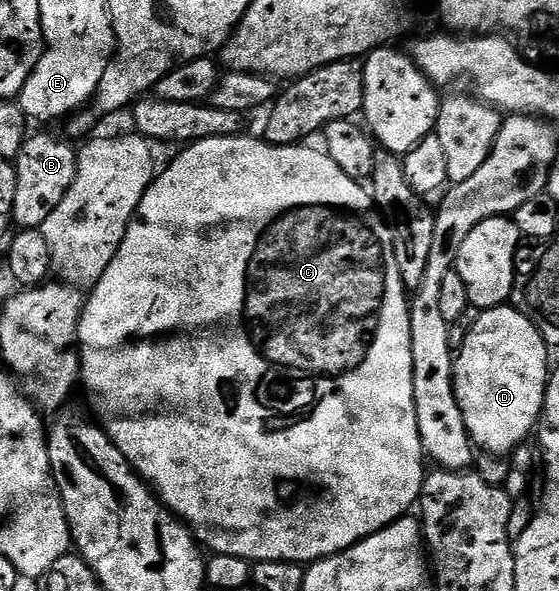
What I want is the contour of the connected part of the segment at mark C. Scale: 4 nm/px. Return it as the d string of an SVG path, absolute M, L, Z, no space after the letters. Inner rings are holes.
M225 134L225 135L224 135L224 136L220 136L220 137L219 137L219 138L205 138L205 139L204 139L204 140L200 140L200 141L199 141L199 142L192 142L192 143L189 143L189 145L187 145L187 146L186 146L186 147L185 147L185 149L183 149L183 150L186 150L186 151L184 151L184 152L183 152L183 154L182 154L182 155L180 155L180 156L179 156L179 158L178 158L178 159L176 159L176 160L175 160L175 162L174 162L174 163L172 163L172 164L171 164L171 166L170 166L170 167L168 167L168 168L167 168L167 170L166 170L166 171L164 171L164 172L163 172L163 174L162 174L162 171L161 171L161 173L159 173L159 174L158 174L158 175L157 175L157 177L155 177L155 179L154 179L154 181L153 181L153 182L151 182L151 183L150 183L150 186L149 186L149 188L148 188L148 189L147 189L147 190L146 190L146 194L145 194L145 196L143 196L143 198L142 198L142 199L141 199L141 200L140 200L140 204L139 204L139 205L138 205L138 210L137 210L137 212L136 212L136 213L134 213L134 218L133 218L133 219L132 219L132 220L131 220L131 222L130 222L130 227L129 227L129 228L128 228L128 229L127 229L127 234L126 234L126 235L125 235L125 236L124 236L124 240L123 240L123 243L122 243L122 244L120 244L120 248L119 248L119 251L118 251L118 252L116 252L116 256L114 256L114 257L113 257L113 258L112 258L112 262L111 262L111 263L110 263L110 264L108 264L108 268L107 268L107 270L106 270L106 271L105 271L105 272L104 272L104 274L103 274L103 275L102 275L102 276L100 276L100 280L99 280L99 282L98 282L98 283L96 283L96 284L95 284L95 286L93 286L93 289L91 289L91 290L90 290L90 291L89 291L89 294L88 294L88 297L87 297L87 298L86 298L86 299L85 299L85 302L84 302L84 305L83 305L83 308L82 308L82 318L81 318L81 319L80 319L80 321L79 321L79 322L78 322L78 348L79 348L79 351L80 351L80 353L81 353L81 356L82 356L82 376L81 376L81 379L80 379L80 382L81 382L81 385L82 385L82 386L83 386L83 387L85 387L85 386L87 386L87 388L88 388L88 389L90 389L90 402L91 402L91 404L92 404L92 405L94 405L94 410L95 410L95 412L96 412L96 413L98 413L98 418L99 418L99 419L98 419L98 418L97 418L97 421L98 421L98 422L99 422L99 423L100 423L100 425L101 425L101 427L102 427L102 429L103 429L103 430L105 430L105 431L106 431L106 434L107 434L107 436L109 436L109 438L110 438L110 439L111 439L111 440L112 440L112 444L116 444L116 448L120 448L120 452L121 452L121 453L122 453L122 454L123 454L123 456L124 456L124 457L126 457L126 459L127 459L127 460L128 460L128 464L129 464L129 465L130 465L130 467L131 467L131 468L133 468L133 470L134 470L134 473L135 473L135 474L137 474L137 475L138 475L138 477L139 477L139 478L141 478L141 479L142 479L142 481L143 481L143 482L145 482L145 483L146 483L146 485L147 485L147 486L149 486L149 487L150 487L150 489L151 489L151 491L153 491L153 493L154 493L154 494L155 494L155 495L156 495L156 497L157 497L157 499L158 499L158 501L159 501L159 502L161 502L161 503L162 503L162 505L163 505L163 506L165 506L165 507L166 507L166 509L167 509L167 510L169 510L169 511L170 511L170 513L171 513L171 514L173 514L173 515L174 515L174 517L175 517L175 518L177 518L177 519L179 519L179 520L181 520L181 521L182 521L182 522L183 522L183 523L185 523L185 525L186 525L186 526L187 526L187 527L190 527L190 528L193 528L193 529L194 529L194 530L195 530L195 531L197 531L197 534L196 534L196 538L197 538L197 541L198 541L198 542L199 542L199 543L201 543L201 545L202 545L202 546L203 546L203 547L205 547L205 549L206 549L206 550L207 550L207 551L210 551L210 552L213 552L213 553L216 553L216 554L227 554L227 555L228 555L228 556L240 556L240 557L241 557L241 558L247 558L247 560L248 560L248 561L250 561L250 563L251 563L251 564L253 564L253 563L256 563L256 562L263 562L263 561L264 561L264 560L284 560L284 561L285 561L285 562L300 562L300 563L303 563L303 564L309 564L309 563L312 563L312 562L319 562L319 561L320 561L320 560L321 560L321 559L322 559L322 558L327 558L327 557L328 557L328 556L332 556L332 555L333 555L333 554L339 554L339 553L340 553L340 552L344 552L344 551L345 551L345 550L347 550L347 549L348 549L348 548L352 548L352 547L353 547L353 546L354 546L354 545L355 545L355 544L356 544L356 543L357 543L357 542L359 542L359 541L360 541L360 540L364 540L364 539L365 539L365 538L367 538L367 537L368 537L368 536L372 536L372 535L373 535L373 534L375 534L375 533L376 533L376 532L378 532L378 531L380 531L380 530L383 530L383 528L385 528L385 527L386 527L386 526L390 526L390 525L391 525L391 523L393 523L393 522L395 522L395 521L396 521L396 520L397 520L397 518L401 518L401 517L403 517L403 516L406 516L406 515L409 515L409 514L410 514L410 513L411 513L411 510L412 510L412 507L413 507L413 506L414 506L414 505L415 505L415 502L416 502L416 501L417 501L417 499L418 499L418 492L419 492L419 490L420 490L420 488L421 488L421 487L422 487L422 480L423 480L423 477L424 477L424 469L423 469L423 470L422 470L422 462L423 462L423 463L424 463L424 455L423 455L423 452L422 452L422 445L421 445L421 444L420 444L420 428L419 428L419 427L418 427L418 425L417 425L417 424L416 424L416 400L415 400L415 399L414 399L414 393L413 393L413 392L412 392L412 332L411 332L411 331L410 331L410 303L409 303L409 301L408 301L408 291L407 291L407 289L406 289L406 286L405 286L405 285L404 285L404 283L402 283L402 277L401 277L401 276L400 276L400 268L396 268L396 252L392 252L392 236L391 236L391 235L390 235L390 233L389 233L389 232L388 232L388 228L387 228L387 227L386 227L386 224L385 224L385 221L384 221L384 219L383 219L383 217L382 217L382 215L381 215L381 214L379 214L379 213L378 213L378 211L377 211L377 210L375 210L375 209L374 209L374 200L373 200L373 198L371 198L371 197L370 197L370 192L369 192L369 189L367 189L367 187L366 187L366 186L365 186L365 185L363 185L363 183L360 183L360 182L357 182L357 181L356 181L356 180L352 180L352 179L351 179L351 178L350 178L350 177L348 177L348 175L347 175L347 174L345 174L345 173L344 173L344 172L340 172L340 168L339 168L339 167L338 167L338 165L336 165L336 163L335 163L335 162L333 162L333 160L332 160L332 159L330 159L330 158L329 158L329 156L327 156L327 155L326 155L326 154L321 154L321 153L320 153L320 152L312 152L312 151L311 151L311 149L309 149L309 148L306 148L306 147L304 147L304 146L302 146L302 145L301 145L301 144L297 144L297 145L292 145L292 146L273 146L273 144L271 144L271 143L268 143L268 142L266 142L266 141L265 141L265 140L263 140L263 139L262 139L262 138L261 138L261 137L258 137L258 136L257 136L257 138L242 138L242 137L243 137L243 136L239 136L239 135L238 135L238 134Z

